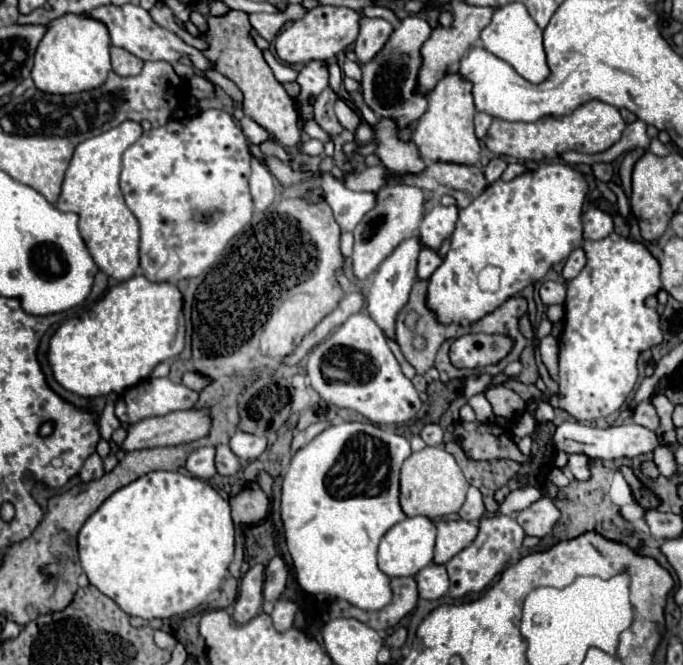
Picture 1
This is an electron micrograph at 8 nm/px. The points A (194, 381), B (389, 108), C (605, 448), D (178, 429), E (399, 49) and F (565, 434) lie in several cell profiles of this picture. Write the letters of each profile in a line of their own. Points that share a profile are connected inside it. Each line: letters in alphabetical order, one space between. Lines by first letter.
A
B E
C F
D

